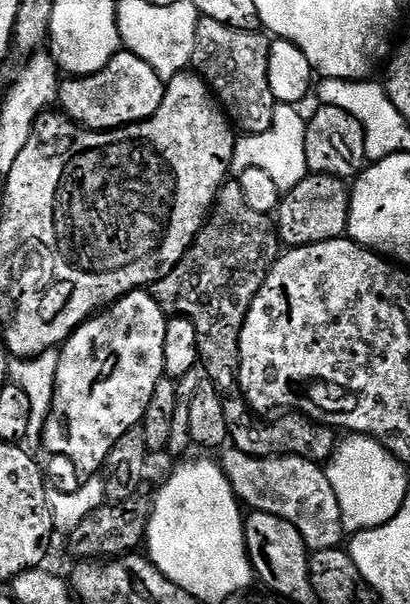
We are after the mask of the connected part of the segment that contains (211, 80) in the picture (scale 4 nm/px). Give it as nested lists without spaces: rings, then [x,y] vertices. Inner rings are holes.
[[[198,18],[192,70],[204,79],[234,128],[245,135],[267,133],[275,117],[278,102],[273,98],[268,81],[270,44],[260,30],[240,31],[219,25],[219,21]]]

